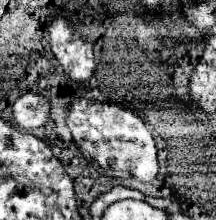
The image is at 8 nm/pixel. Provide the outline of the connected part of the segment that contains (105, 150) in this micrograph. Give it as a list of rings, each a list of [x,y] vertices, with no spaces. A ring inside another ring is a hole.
[[[76,100],[70,106],[68,126],[74,142],[82,152],[86,152],[96,164],[102,168],[126,170],[140,182],[152,182],[158,174],[158,150],[154,136],[146,128],[144,120],[134,112],[118,106],[118,104],[102,104],[90,100]]]

